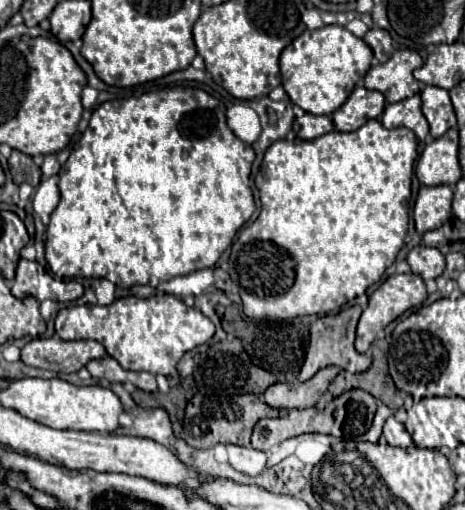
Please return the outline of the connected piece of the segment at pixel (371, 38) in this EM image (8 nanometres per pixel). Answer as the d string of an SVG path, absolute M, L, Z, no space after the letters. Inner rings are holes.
M371 28L363 40L371 46L375 58L379 62L387 62L387 58L391 58L391 52L393 52L393 46L391 46L391 36L387 30L381 30L381 28Z

